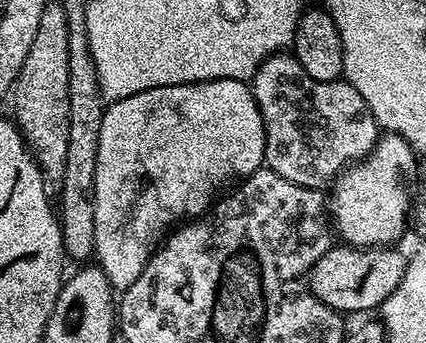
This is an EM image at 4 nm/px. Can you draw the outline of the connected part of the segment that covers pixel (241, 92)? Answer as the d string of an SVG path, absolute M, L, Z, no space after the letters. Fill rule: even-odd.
M203 80L199 84L172 84L171 86L143 90L139 94L131 94L131 98L112 101L104 109L103 126L99 130L99 148L95 162L95 246L93 247L96 263L103 270L103 274L107 274L109 285L114 290L129 288L131 282L135 282L135 278L139 278L139 274L143 274L147 262L152 258L162 241L168 237L174 225L186 218L196 218L208 212L214 201L218 199L219 193L217 191L228 180L235 179L234 181L236 181L238 178L248 178L253 172L258 172L263 167L264 162L265 123L253 97L253 89L246 81Z

